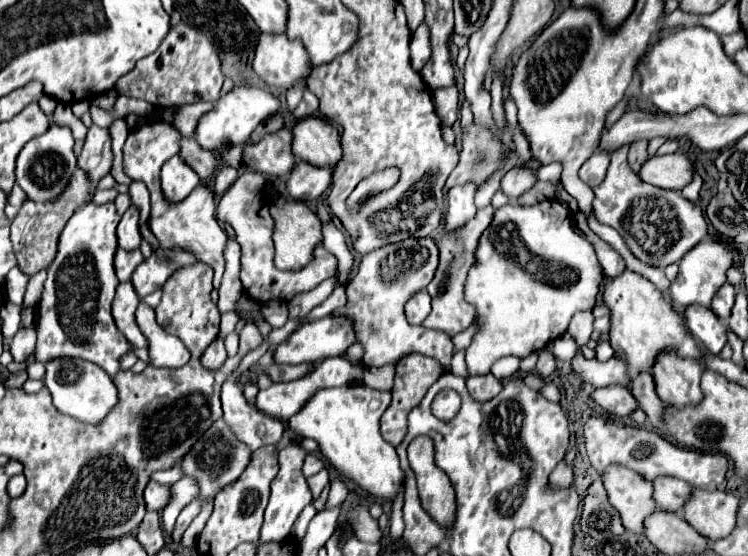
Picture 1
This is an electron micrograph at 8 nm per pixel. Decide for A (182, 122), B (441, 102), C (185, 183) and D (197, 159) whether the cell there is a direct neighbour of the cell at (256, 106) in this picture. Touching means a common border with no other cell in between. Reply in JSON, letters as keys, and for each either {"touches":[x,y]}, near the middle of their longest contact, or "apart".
{"A":{"touches":[198,121]},"B":"apart","C":"apart","D":{"touches":[205,149]}}

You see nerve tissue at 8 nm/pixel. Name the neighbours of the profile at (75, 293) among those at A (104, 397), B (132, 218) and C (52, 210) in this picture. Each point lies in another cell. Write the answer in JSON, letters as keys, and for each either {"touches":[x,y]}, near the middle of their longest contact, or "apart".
{"A":{"touches":[85,360]},"B":{"touches":[115,230]},"C":{"touches":[63,230]}}

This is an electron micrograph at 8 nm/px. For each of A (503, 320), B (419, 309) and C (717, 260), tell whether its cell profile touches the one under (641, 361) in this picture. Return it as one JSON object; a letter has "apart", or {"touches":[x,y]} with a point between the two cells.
{"A":{"touches":[602,286]},"B":"apart","C":{"touches":[673,304]}}

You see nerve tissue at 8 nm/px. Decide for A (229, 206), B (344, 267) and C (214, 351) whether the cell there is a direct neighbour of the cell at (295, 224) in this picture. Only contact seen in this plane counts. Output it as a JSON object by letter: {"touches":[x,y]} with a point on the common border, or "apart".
{"A":{"touches":[274,246]},"B":{"touches":[321,232]},"C":"apart"}

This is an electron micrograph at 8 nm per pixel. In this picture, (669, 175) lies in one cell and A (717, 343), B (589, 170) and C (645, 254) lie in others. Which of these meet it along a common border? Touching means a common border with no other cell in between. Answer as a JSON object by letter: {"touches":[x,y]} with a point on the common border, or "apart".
{"A":"apart","B":"apart","C":{"touches":[656,186]}}

